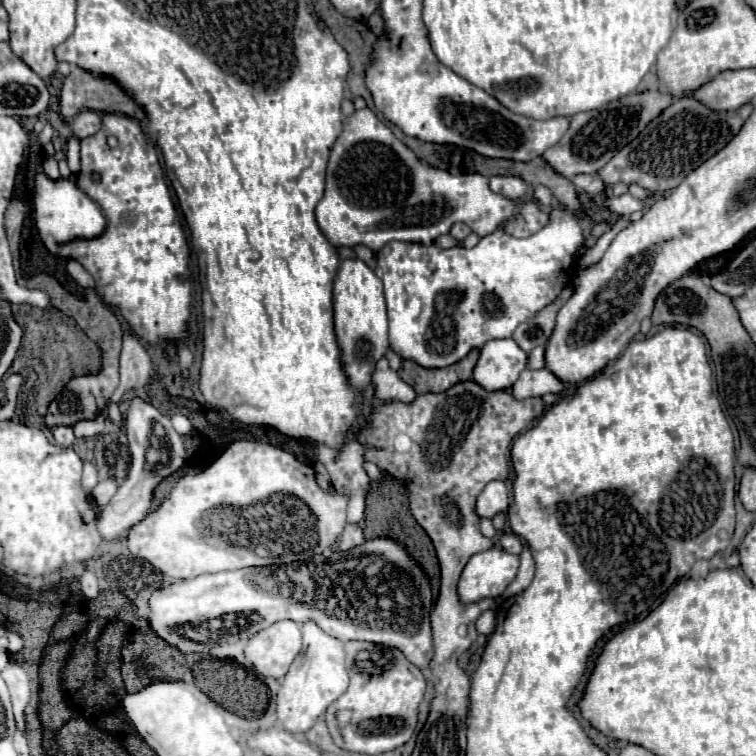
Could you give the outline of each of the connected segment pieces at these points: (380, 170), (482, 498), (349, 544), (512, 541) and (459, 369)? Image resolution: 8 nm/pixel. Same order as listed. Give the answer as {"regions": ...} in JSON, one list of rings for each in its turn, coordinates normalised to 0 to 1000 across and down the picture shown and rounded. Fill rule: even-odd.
{"regions":[[[[488,143],[470,146],[454,156],[454,177],[448,183],[433,217],[430,259],[417,275],[419,296],[443,328],[483,323],[499,333],[517,317],[570,325],[583,310],[594,310],[597,294],[618,296],[634,315],[657,302],[668,307],[689,304],[694,315],[726,294],[726,283],[710,267],[679,267],[652,257],[647,238],[634,229],[599,231],[562,222]]],[[[647,638],[642,648],[631,659],[631,680],[636,685],[652,685],[660,677],[671,677],[673,672],[673,646],[668,638]]],[[[459,693],[451,712],[448,712],[448,728],[459,730],[459,728],[464,728],[470,722],[478,722],[480,717],[483,717],[480,698],[475,693]]],[[[671,704],[671,706],[663,709],[663,722],[665,722],[671,730],[676,730],[676,733],[687,733],[689,725],[692,725],[692,717],[689,717],[689,712],[687,712],[684,706]]],[[[623,463],[623,468],[618,468],[618,474],[612,474],[612,479],[604,479],[602,484],[591,484],[586,489],[565,489],[549,479],[533,479],[528,497],[552,521],[589,519],[597,511],[602,511],[604,505],[623,503],[623,492],[631,481],[631,474],[634,474],[634,463]]]]}

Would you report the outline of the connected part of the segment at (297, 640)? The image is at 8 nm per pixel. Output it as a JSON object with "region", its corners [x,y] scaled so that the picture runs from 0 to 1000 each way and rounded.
{"region":[[[374,820],[332,841],[324,868],[343,894],[372,899],[398,860],[398,828],[388,820]]]}

